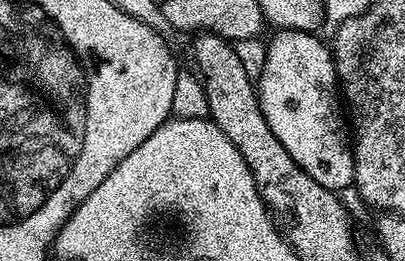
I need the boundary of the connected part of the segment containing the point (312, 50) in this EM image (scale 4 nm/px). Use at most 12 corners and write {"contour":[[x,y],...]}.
{"contour":[[286,28],[258,77],[274,138],[343,193],[354,158],[333,49]]}

